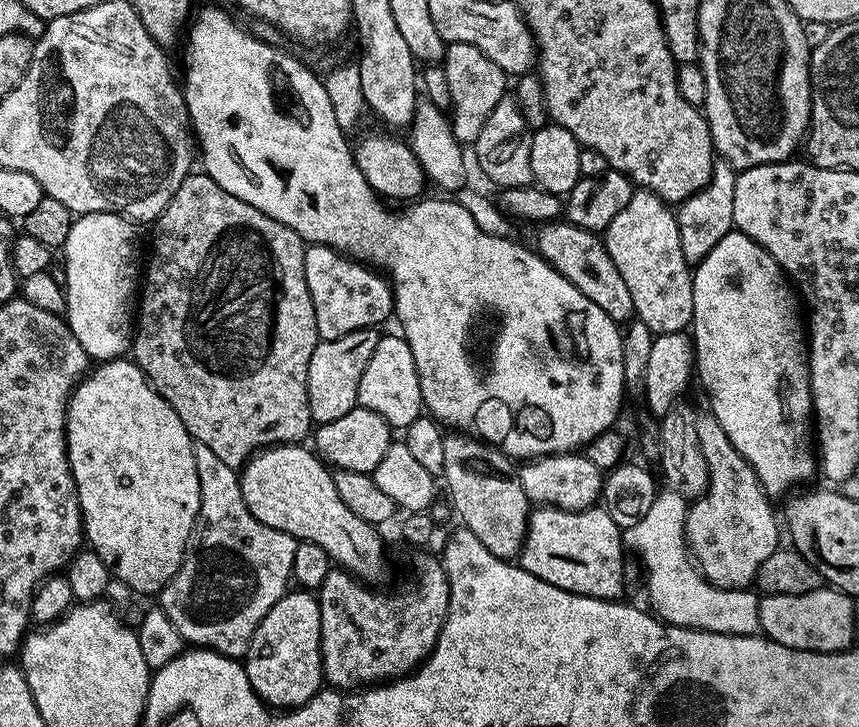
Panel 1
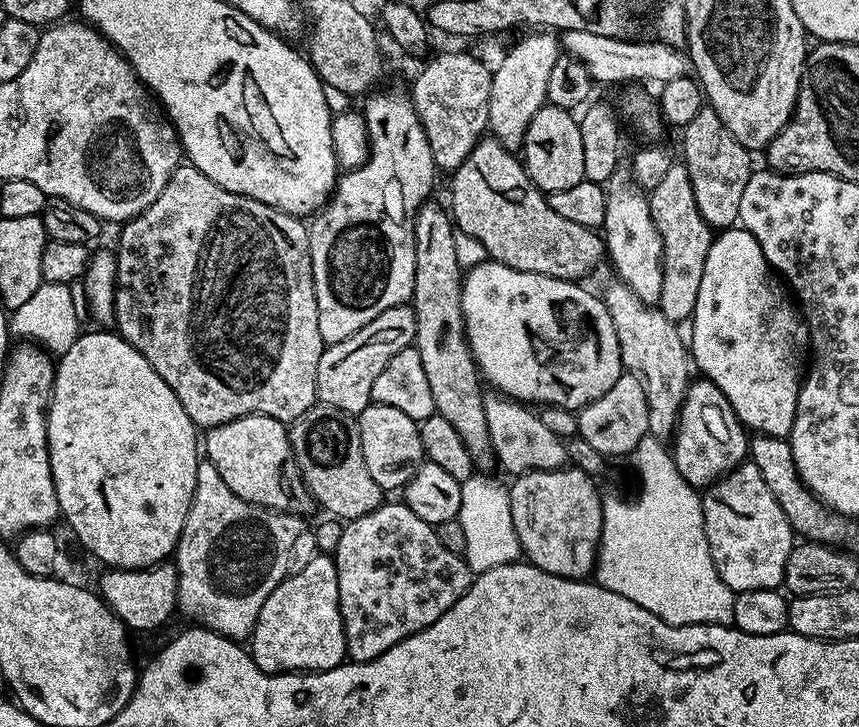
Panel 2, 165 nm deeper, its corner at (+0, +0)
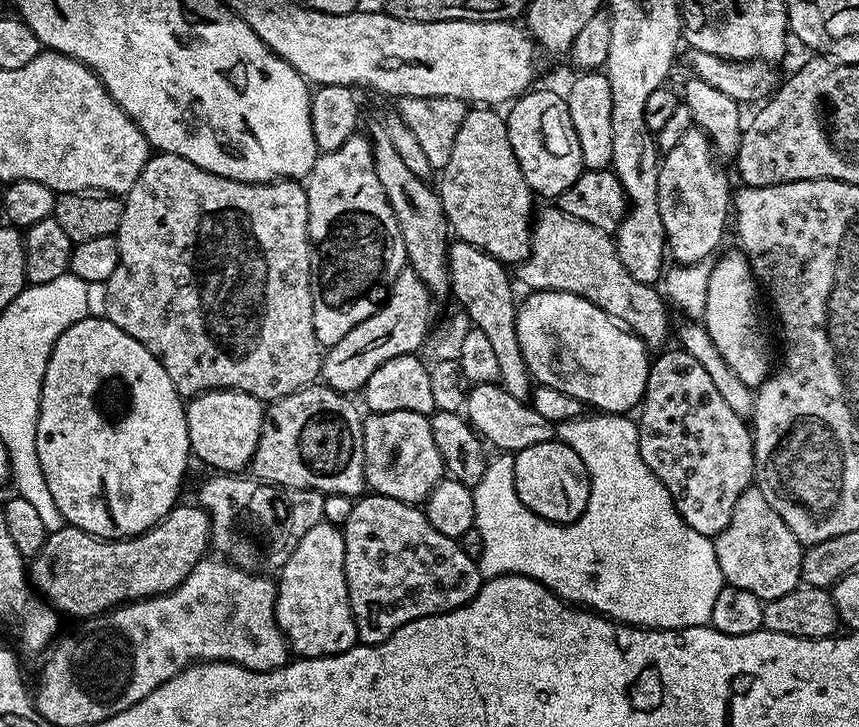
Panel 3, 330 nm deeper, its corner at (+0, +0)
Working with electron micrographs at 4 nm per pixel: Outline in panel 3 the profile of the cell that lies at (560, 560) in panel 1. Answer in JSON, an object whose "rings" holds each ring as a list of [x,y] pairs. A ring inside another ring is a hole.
{"rings":[[[563,440],[541,442],[527,446],[512,456],[514,462],[514,490],[534,514],[552,524],[572,524],[586,510],[590,498],[590,478],[582,458],[570,450]]]}

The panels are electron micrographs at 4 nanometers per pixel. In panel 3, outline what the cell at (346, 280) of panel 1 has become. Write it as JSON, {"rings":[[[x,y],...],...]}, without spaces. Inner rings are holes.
{"rings":[[[367,135],[346,138],[338,150],[320,152],[306,178],[308,189],[308,243],[312,245],[318,267],[312,274],[314,334],[322,346],[342,342],[358,322],[366,322],[388,298],[394,278],[406,267],[408,255],[398,230],[398,218],[374,174],[372,141]]]}

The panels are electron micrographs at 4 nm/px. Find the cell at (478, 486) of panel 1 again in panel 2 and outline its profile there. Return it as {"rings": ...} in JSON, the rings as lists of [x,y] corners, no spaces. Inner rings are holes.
{"rings":[[[425,202],[416,212],[414,222],[414,290],[410,306],[416,312],[416,338],[414,347],[422,358],[430,394],[434,394],[436,415],[446,418],[472,455],[477,469],[493,467],[494,457],[490,430],[486,426],[484,409],[485,389],[480,389],[482,377],[468,349],[468,336],[464,333],[464,315],[460,301],[462,267],[456,253],[454,221],[440,204]]]}

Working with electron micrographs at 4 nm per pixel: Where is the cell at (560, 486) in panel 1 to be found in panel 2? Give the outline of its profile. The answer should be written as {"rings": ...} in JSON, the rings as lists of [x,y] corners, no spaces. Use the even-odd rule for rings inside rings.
{"rings":[[[488,394],[484,397],[484,409],[495,463],[512,472],[513,477],[523,472],[554,470],[569,463],[565,441],[560,440],[558,434],[552,433],[531,407],[503,394]]]}

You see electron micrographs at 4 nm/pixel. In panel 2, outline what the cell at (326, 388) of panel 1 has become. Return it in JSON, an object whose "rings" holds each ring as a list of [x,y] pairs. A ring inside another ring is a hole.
{"rings":[[[399,304],[382,310],[374,322],[366,322],[362,330],[342,338],[342,342],[327,345],[318,358],[316,375],[316,399],[343,412],[358,414],[372,403],[374,381],[386,370],[386,362],[403,348],[413,347],[416,338],[416,312],[408,304]]]}

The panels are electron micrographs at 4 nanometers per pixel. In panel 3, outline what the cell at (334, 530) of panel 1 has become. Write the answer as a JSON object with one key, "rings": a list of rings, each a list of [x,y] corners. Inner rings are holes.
{"rings":[[[220,388],[217,392],[203,392],[187,401],[186,430],[188,431],[188,446],[193,457],[196,456],[204,464],[209,464],[212,470],[220,474],[240,474],[251,465],[254,450],[258,446],[258,438],[262,434],[265,405],[258,398],[238,390]]]}

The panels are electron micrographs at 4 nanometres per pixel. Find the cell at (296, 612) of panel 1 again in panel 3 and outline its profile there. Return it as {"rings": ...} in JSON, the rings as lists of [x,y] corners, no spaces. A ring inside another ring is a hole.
{"rings":[[[335,524],[310,526],[276,580],[276,621],[297,657],[337,656],[355,648],[356,623],[346,586],[346,542]]]}

